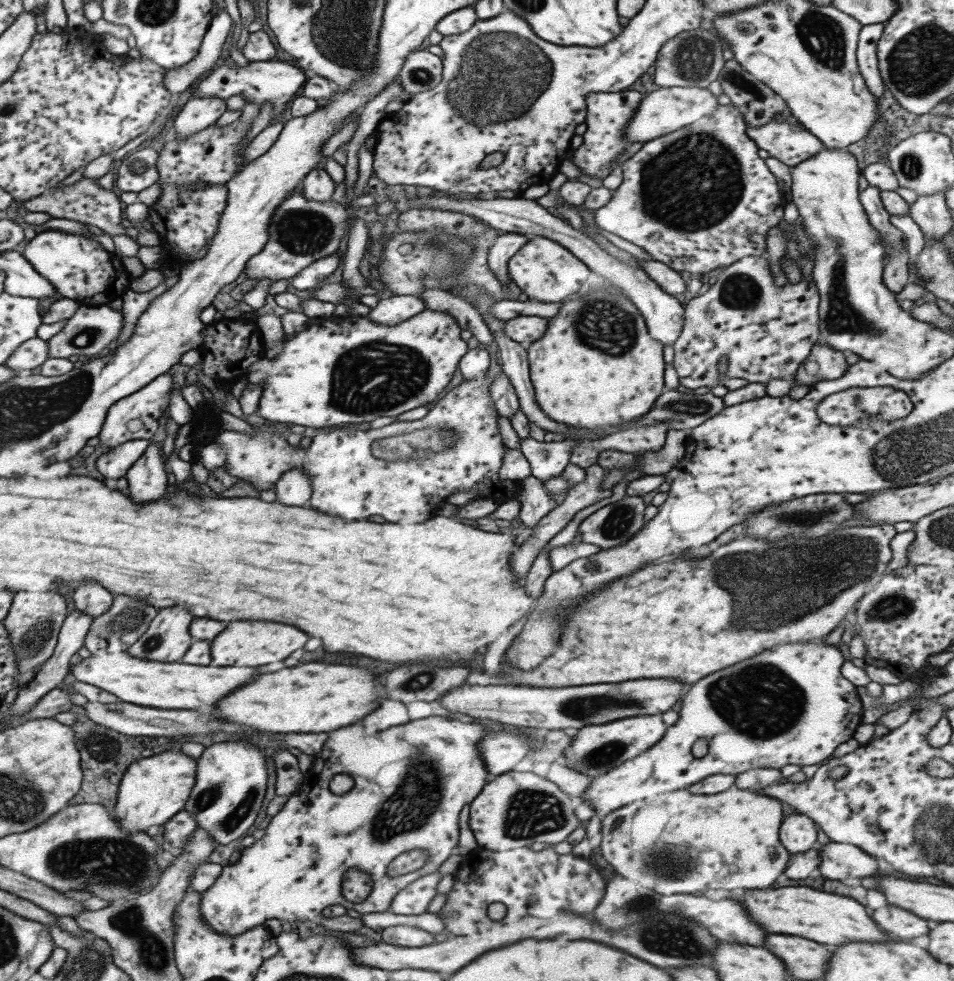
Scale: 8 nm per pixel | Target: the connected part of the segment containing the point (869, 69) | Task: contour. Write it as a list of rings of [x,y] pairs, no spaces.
[[[883,24],[861,26],[856,42],[856,63],[869,92],[878,100],[883,92],[883,83],[878,73],[876,47],[883,33]]]

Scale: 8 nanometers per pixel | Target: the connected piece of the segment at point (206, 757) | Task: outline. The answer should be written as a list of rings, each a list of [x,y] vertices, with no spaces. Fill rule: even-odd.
[[[245,740],[217,742],[205,747],[196,758],[193,788],[183,805],[195,822],[220,846],[239,838],[255,820],[265,794],[265,756]]]

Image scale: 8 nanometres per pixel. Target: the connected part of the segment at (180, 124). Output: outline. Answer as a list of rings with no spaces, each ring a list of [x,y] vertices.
[[[191,95],[184,104],[181,104],[181,111],[174,119],[174,131],[171,137],[183,138],[203,130],[206,126],[215,123],[225,110],[223,99]]]

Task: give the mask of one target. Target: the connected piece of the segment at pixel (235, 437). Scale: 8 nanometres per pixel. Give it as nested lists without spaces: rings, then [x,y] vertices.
[[[461,380],[449,392],[435,401],[427,414],[419,420],[393,421],[382,428],[349,430],[337,428],[333,432],[317,434],[308,448],[290,447],[282,436],[275,433],[253,432],[248,436],[239,432],[220,430],[215,437],[224,452],[224,469],[227,474],[252,484],[260,492],[273,488],[275,481],[292,468],[301,469],[309,479],[311,494],[307,501],[309,508],[331,512],[335,516],[349,516],[347,520],[365,520],[367,516],[383,516],[387,522],[423,522],[436,514],[438,507],[445,503],[448,494],[469,492],[477,488],[477,499],[501,501],[513,499],[518,484],[501,481],[498,470],[502,463],[505,445],[501,442],[497,428],[498,414],[489,396],[489,380]]]

